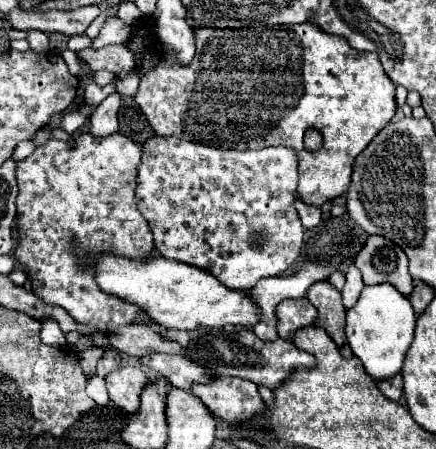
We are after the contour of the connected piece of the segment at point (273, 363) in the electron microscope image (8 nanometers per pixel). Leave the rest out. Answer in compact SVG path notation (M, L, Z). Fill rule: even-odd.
M156 326L156 330L164 338L176 340L178 344L182 344L188 350L188 358L194 360L196 364L202 364L202 366L206 366L206 368L214 370L216 374L222 374L222 376L238 376L238 378L252 380L254 384L266 386L270 390L280 388L296 370L316 366L316 358L312 354L296 348L292 342L286 342L282 338L278 338L274 342L264 342L248 328L240 328L232 334L228 334L226 330L220 330L220 328L212 328L212 330L204 330L204 328L168 330L162 326Z

